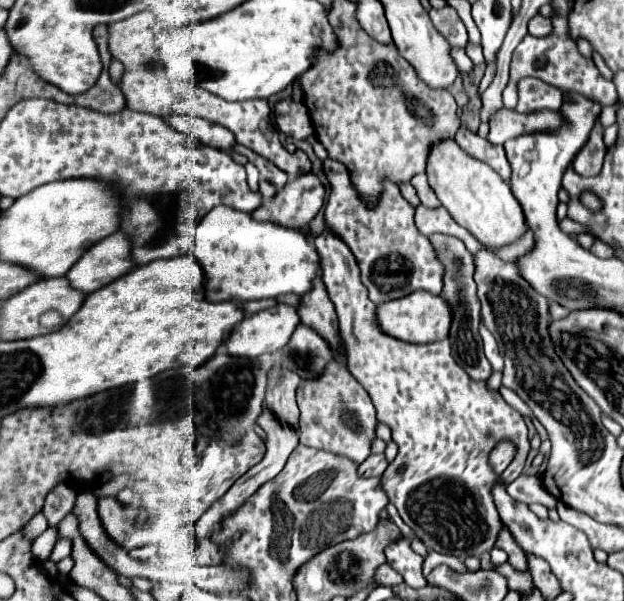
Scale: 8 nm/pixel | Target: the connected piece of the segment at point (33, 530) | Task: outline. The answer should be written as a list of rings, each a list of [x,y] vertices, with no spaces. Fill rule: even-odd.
[[[37,512],[37,514],[33,516],[33,520],[29,520],[29,524],[25,526],[25,532],[27,532],[29,538],[37,538],[39,534],[43,534],[43,532],[47,530],[47,526],[49,526],[49,524],[47,524],[43,512]]]

